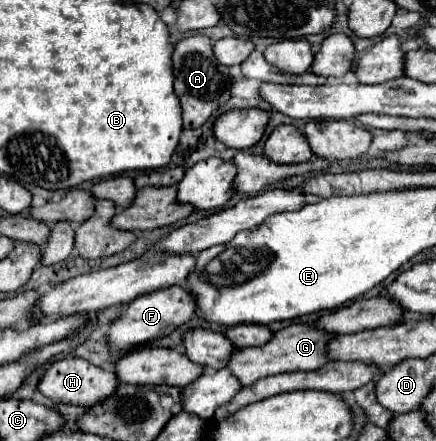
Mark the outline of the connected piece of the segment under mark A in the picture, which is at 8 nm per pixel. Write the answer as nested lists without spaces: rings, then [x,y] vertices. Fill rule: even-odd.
[[[190,36],[184,38],[176,44],[174,48],[174,90],[182,102],[182,118],[184,118],[184,128],[198,128],[202,126],[218,108],[220,104],[230,100],[230,86],[232,86],[232,76],[228,66],[220,64],[212,52],[214,42],[208,36]]]

